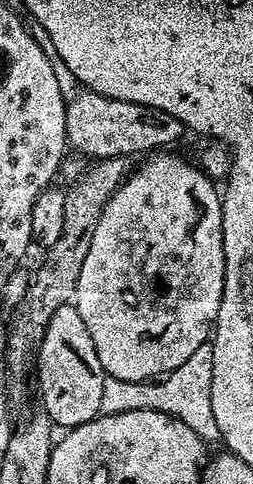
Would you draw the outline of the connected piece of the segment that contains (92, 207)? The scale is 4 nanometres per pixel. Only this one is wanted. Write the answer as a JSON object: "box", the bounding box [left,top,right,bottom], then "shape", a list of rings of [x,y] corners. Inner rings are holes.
{"box":[27,156,131,338],"shape":[[[124,156],[99,160],[88,165],[76,180],[64,189],[63,231],[59,234],[59,242],[55,246],[44,249],[41,265],[37,273],[32,273],[27,293],[29,304],[29,324],[27,331],[30,337],[39,338],[45,332],[47,322],[51,322],[55,310],[59,306],[76,301],[79,274],[83,270],[83,261],[87,258],[87,250],[91,247],[91,237],[95,235],[95,226],[99,226],[99,214],[103,214],[103,206],[107,206],[115,190],[125,183],[131,171],[131,164]]]}

